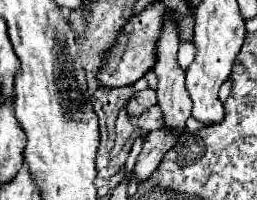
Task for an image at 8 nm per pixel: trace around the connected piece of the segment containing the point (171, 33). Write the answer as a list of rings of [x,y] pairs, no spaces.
[[[166,20],[164,30],[158,40],[158,60],[154,72],[158,76],[158,106],[164,112],[166,128],[184,130],[186,120],[190,118],[192,102],[186,92],[184,84],[184,70],[178,66],[176,52],[178,52],[178,34],[176,24]]]

